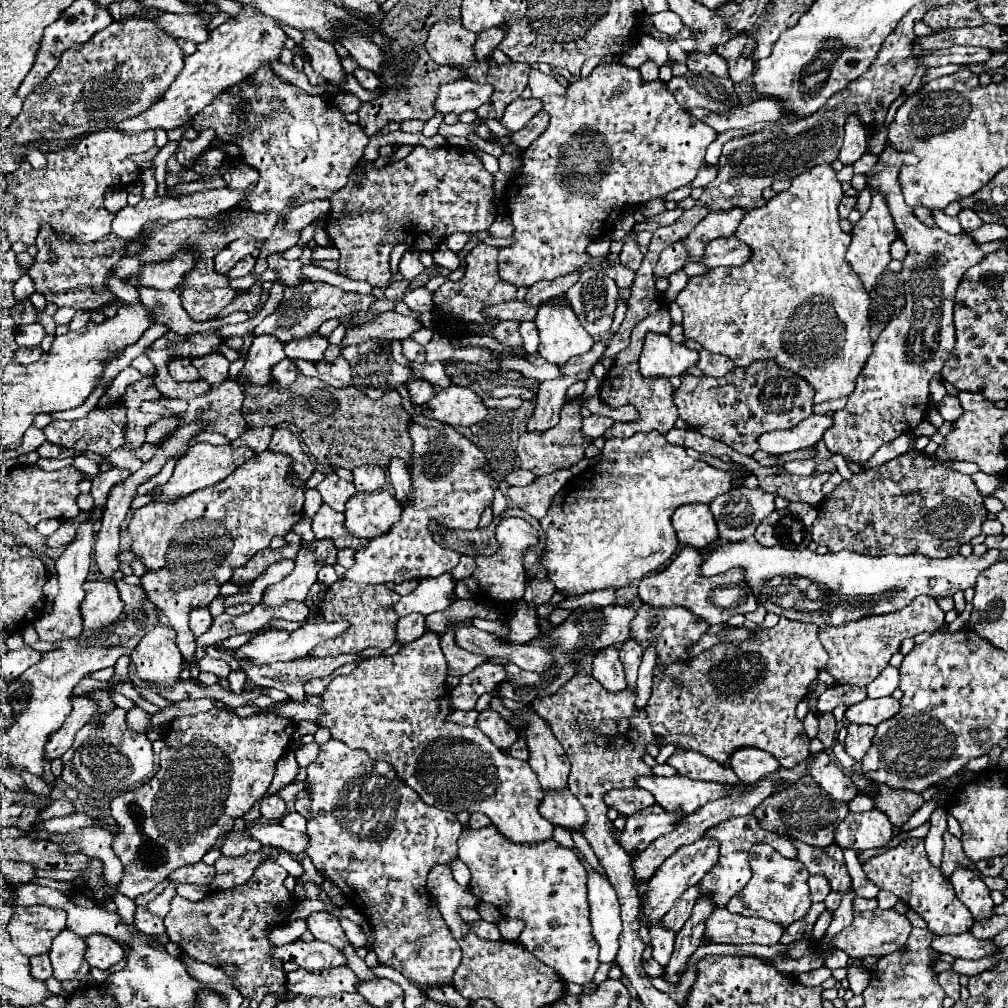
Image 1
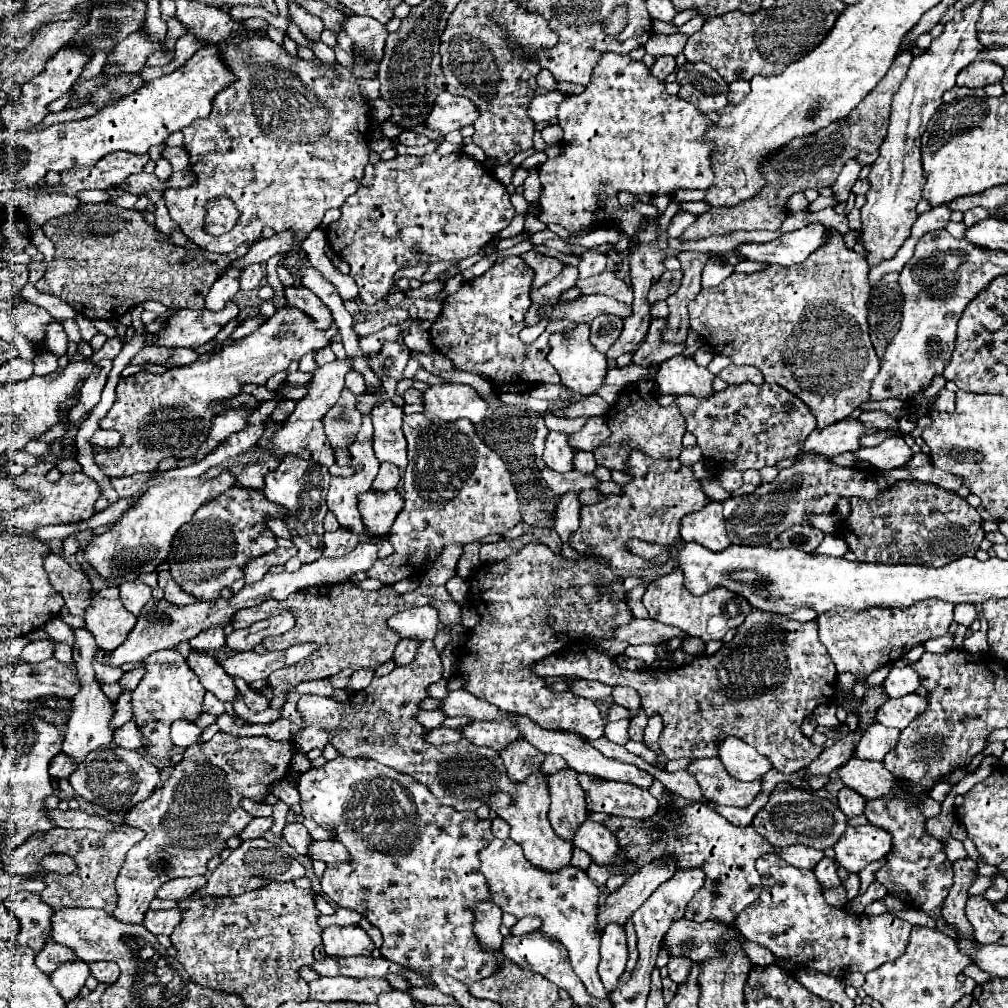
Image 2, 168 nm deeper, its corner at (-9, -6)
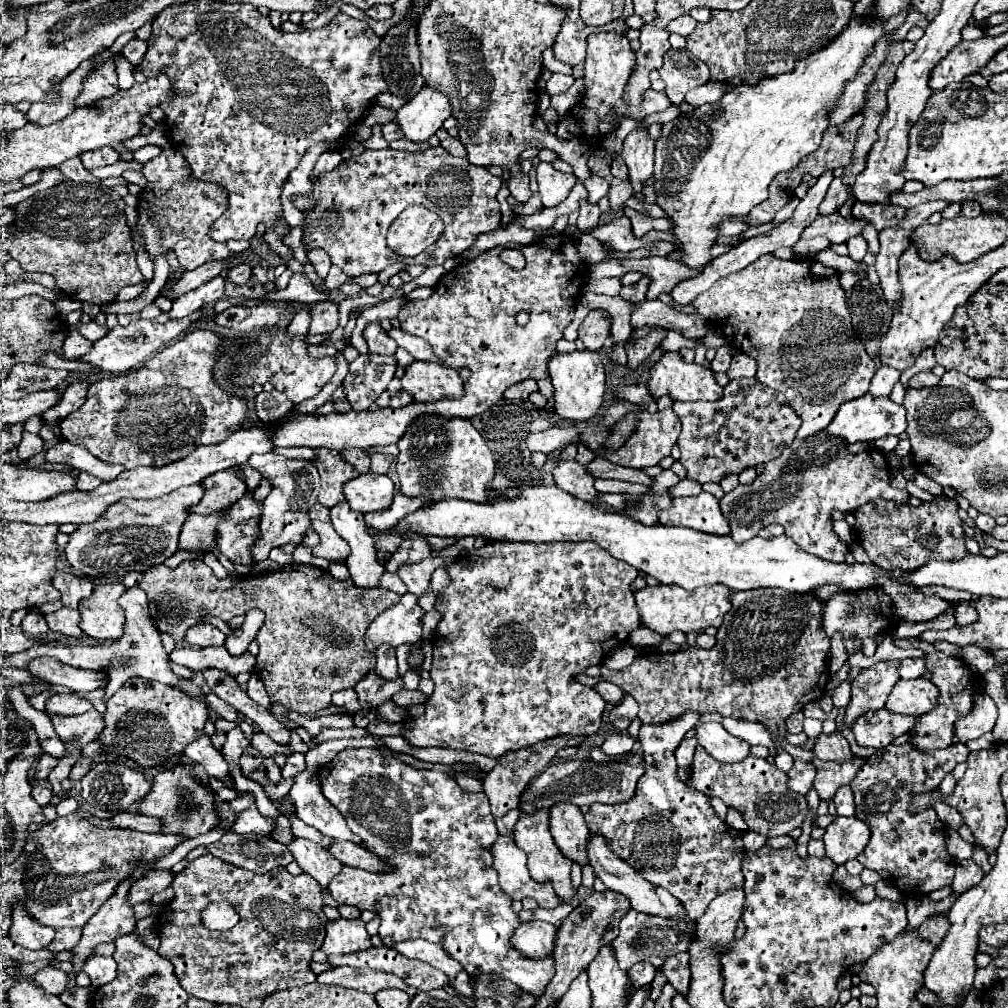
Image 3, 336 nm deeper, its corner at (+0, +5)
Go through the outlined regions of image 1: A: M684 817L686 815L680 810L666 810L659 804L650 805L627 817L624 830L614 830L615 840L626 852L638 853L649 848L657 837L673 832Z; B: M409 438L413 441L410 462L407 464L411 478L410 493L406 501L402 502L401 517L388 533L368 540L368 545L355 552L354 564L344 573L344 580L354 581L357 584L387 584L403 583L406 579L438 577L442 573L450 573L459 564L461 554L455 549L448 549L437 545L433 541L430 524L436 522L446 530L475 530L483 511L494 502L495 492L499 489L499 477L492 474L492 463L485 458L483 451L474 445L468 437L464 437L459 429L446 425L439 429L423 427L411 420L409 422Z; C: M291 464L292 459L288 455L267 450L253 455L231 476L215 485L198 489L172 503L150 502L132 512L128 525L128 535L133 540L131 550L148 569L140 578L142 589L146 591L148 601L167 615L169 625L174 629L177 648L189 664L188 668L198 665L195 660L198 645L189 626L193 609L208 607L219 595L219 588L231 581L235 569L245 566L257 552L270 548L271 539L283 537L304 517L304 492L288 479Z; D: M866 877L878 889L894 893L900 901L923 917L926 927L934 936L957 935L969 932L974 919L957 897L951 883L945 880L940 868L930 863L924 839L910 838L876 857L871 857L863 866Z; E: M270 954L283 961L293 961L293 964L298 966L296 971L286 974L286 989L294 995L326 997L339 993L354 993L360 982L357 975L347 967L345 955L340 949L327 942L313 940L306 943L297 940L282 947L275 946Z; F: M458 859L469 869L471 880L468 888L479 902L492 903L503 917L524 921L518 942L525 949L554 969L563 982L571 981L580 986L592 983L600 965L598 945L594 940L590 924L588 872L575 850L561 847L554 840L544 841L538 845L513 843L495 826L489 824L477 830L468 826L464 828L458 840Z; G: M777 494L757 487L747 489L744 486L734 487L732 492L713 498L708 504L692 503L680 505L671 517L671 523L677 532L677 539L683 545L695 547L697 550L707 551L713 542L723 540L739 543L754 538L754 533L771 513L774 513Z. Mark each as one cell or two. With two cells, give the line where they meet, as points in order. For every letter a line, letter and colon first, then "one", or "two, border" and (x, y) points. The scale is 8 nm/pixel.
A: one
B: one
C: one
D: one
E: two, border (346, 966), (340, 965), (325, 968), (317, 972), (298, 968)
F: one
G: two, border (708, 504), (707, 506), (714, 518), (719, 538)

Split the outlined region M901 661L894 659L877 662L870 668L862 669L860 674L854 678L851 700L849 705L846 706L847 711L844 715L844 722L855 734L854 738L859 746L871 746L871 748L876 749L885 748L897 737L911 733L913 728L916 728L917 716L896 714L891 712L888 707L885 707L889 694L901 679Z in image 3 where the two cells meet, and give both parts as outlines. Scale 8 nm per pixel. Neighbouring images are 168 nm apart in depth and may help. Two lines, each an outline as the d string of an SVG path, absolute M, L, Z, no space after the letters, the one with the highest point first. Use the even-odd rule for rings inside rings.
M902 660L880 661L861 670L852 683L852 694L844 715L847 727L865 710L884 708L899 679Z
M888 707L865 710L849 727L859 746L881 749L899 736L911 733L917 725L917 716L896 714Z

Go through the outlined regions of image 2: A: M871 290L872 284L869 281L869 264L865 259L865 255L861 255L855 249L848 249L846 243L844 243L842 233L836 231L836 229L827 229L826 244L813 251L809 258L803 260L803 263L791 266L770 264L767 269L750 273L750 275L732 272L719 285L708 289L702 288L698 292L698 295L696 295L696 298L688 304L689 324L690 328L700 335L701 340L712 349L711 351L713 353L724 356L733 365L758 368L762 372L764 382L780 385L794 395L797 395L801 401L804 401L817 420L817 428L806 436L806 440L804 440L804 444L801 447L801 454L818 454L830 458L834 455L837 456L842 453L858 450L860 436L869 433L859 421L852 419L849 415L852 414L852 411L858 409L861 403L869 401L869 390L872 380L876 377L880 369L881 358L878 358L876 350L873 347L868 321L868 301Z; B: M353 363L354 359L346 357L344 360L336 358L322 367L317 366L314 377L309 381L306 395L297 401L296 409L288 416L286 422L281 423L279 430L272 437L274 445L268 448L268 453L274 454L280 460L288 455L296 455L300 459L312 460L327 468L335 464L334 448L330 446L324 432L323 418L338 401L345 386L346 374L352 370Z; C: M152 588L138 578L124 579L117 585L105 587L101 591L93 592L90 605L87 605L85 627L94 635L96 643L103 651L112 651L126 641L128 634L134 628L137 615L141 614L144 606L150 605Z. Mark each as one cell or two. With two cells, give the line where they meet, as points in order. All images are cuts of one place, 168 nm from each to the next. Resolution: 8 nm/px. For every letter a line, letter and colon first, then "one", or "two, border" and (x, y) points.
A: two, border (848, 417), (846, 416), (817, 429)
B: one
C: two, border (116, 585), (121, 602), (136, 616)

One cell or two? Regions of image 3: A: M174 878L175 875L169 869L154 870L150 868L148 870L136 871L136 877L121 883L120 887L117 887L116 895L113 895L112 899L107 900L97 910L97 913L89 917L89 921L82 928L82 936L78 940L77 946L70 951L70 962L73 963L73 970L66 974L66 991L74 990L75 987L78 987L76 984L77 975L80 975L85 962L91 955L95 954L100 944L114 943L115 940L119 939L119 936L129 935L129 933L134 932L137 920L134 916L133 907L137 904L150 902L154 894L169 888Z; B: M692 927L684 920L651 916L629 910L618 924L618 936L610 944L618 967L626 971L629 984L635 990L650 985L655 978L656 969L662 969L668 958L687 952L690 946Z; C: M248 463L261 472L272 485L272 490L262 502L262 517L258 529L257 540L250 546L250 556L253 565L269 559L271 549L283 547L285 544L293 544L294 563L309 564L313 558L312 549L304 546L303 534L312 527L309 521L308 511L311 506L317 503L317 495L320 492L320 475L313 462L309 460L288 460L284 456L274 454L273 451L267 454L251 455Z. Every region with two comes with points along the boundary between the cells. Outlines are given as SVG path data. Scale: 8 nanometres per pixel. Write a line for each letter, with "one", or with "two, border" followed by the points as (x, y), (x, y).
A: two, border (144, 870), (128, 887), (127, 902), (132, 907)
B: two, border (655, 969), (648, 961), (637, 961), (626, 971)
C: one

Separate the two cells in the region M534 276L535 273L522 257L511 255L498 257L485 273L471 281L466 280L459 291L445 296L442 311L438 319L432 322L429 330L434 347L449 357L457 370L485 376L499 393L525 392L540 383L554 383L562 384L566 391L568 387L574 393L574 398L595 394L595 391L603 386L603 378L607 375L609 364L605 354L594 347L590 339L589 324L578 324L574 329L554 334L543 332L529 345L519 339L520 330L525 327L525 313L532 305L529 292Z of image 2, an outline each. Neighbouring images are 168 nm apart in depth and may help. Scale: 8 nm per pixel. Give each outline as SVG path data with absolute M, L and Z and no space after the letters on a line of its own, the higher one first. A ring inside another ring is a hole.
M500 256L494 265L485 273L472 279L466 280L463 287L445 296L443 306L438 319L432 322L429 336L438 352L449 357L454 363L454 368L462 371L470 371L479 376L485 376L499 393L525 392L533 389L540 383L561 384L558 372L548 361L550 351L550 332L541 333L540 337L529 345L519 339L519 333L525 327L525 313L532 305L529 296L532 279L535 273L528 267L520 256Z
M578 324L574 329L560 331L551 334L549 337L550 351L548 352L548 361L554 370L558 372L561 384L566 389L574 393L574 398L584 395L595 394L595 391L603 386L603 378L607 375L609 364L605 354L600 353L590 339L589 324Z

